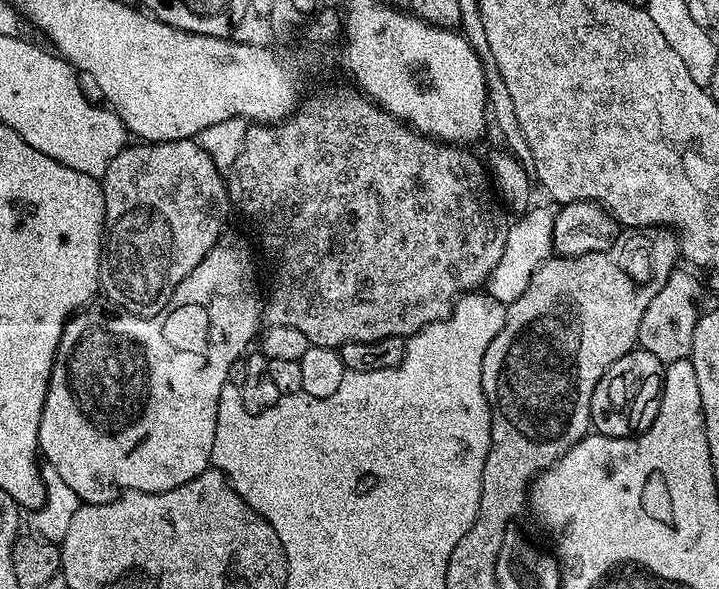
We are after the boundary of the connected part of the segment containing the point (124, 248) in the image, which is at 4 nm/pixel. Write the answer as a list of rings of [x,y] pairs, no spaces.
[[[195,139],[136,142],[133,145],[133,148],[132,145],[125,146],[120,151],[118,158],[114,158],[114,162],[110,162],[106,174],[102,177],[104,189],[104,235],[102,240],[106,245],[106,254],[101,255],[100,258],[100,287],[103,295],[108,295],[105,297],[117,308],[122,308],[135,316],[153,316],[161,312],[172,296],[172,291],[188,277],[190,270],[194,270],[194,266],[198,266],[198,262],[202,262],[202,258],[206,258],[206,254],[210,254],[210,250],[218,242],[218,238],[225,235],[224,219],[227,218],[228,212],[230,213],[230,201],[228,185],[221,169],[217,168],[216,163],[210,158],[210,154],[206,154],[206,150],[202,150],[202,146]]]

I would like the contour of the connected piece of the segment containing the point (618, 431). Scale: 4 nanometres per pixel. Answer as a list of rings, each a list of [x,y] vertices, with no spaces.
[[[643,350],[627,352],[609,366],[592,395],[591,427],[602,436],[639,436],[654,422],[660,408],[665,365]]]

